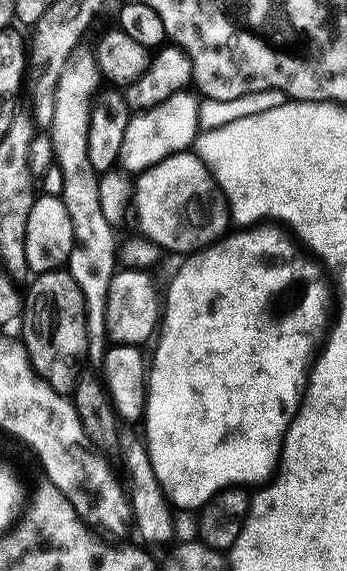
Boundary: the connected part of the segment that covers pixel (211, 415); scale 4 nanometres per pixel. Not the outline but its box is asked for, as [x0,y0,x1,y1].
[145,223,329,511]

